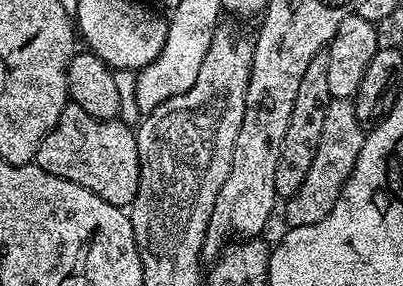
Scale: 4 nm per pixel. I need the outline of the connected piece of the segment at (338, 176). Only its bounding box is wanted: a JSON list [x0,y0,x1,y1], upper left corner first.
[285,99,364,228]

